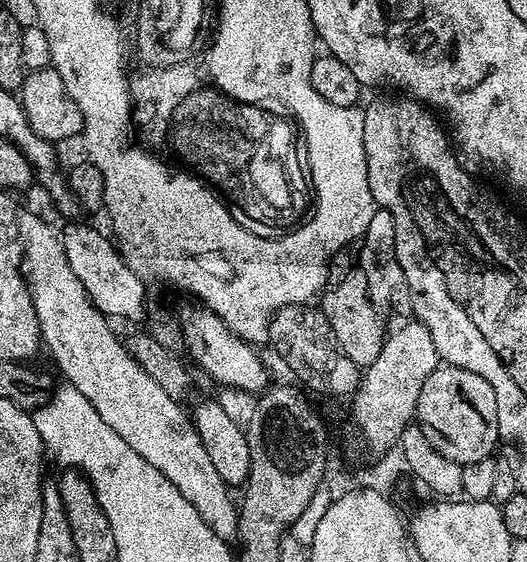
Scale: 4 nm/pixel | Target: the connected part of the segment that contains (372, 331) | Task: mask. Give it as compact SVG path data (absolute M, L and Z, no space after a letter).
M356 268L348 272L344 280L333 283L321 295L321 298L320 309L327 317L333 342L338 349L344 356L352 360L353 364L361 368L372 365L387 339L388 330L382 327L382 318L378 315L381 314L379 307L374 306L368 296L368 284L364 280L362 269Z

